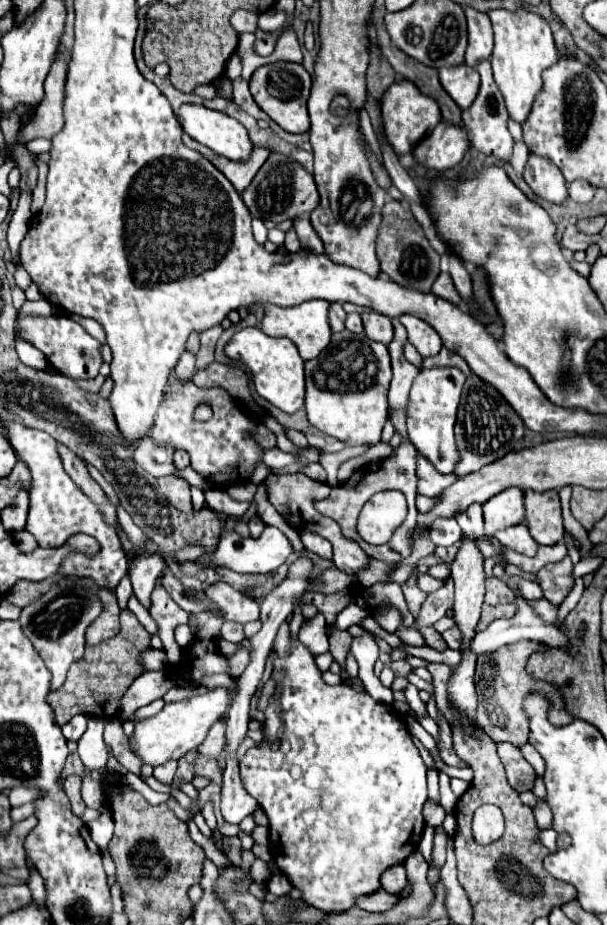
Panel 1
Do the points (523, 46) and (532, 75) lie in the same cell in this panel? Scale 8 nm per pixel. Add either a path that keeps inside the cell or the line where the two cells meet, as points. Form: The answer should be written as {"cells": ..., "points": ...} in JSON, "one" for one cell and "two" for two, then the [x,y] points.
{"cells":"one","points":[[534,73]]}

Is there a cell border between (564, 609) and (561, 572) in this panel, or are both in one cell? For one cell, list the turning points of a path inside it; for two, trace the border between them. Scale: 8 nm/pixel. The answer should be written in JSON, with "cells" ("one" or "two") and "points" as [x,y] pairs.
{"cells":"two","points":[[558,606],[560,606],[561,603],[566,599],[566,597],[568,597],[568,595],[572,592],[572,589],[575,585],[575,578]]}

